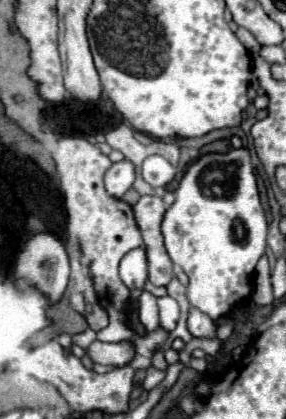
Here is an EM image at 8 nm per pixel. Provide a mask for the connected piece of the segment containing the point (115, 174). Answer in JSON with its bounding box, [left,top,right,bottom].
[104,160,136,198]

